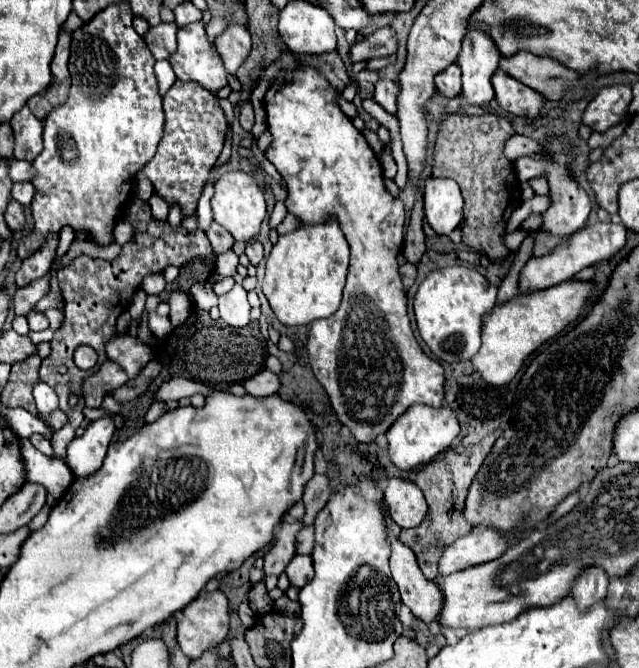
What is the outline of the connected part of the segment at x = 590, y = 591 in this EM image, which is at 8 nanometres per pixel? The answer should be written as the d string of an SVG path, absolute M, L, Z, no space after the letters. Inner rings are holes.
M590 567L588 571L582 571L582 575L572 585L572 597L576 599L580 611L588 611L588 607L604 599L606 587L608 587L606 573L600 571L600 567Z

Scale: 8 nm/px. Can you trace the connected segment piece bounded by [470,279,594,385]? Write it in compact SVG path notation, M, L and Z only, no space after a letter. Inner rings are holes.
M570 279L550 289L536 291L530 295L518 295L504 305L496 305L492 313L484 317L482 347L470 359L474 369L488 385L510 383L530 353L534 353L548 339L562 335L566 329L578 323L588 297L592 295L592 289L592 281Z

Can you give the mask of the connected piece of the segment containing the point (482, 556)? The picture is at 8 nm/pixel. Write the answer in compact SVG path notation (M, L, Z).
M474 527L468 535L454 541L450 547L444 549L440 557L438 575L452 575L456 571L468 569L472 565L488 563L498 559L512 543L492 527Z

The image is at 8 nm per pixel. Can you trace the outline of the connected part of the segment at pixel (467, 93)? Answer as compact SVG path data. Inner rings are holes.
M468 31L464 41L462 41L462 51L458 55L458 67L462 69L462 97L466 99L468 105L486 105L494 99L494 89L492 89L492 75L498 69L500 61L500 51L496 51L496 45L484 31Z

